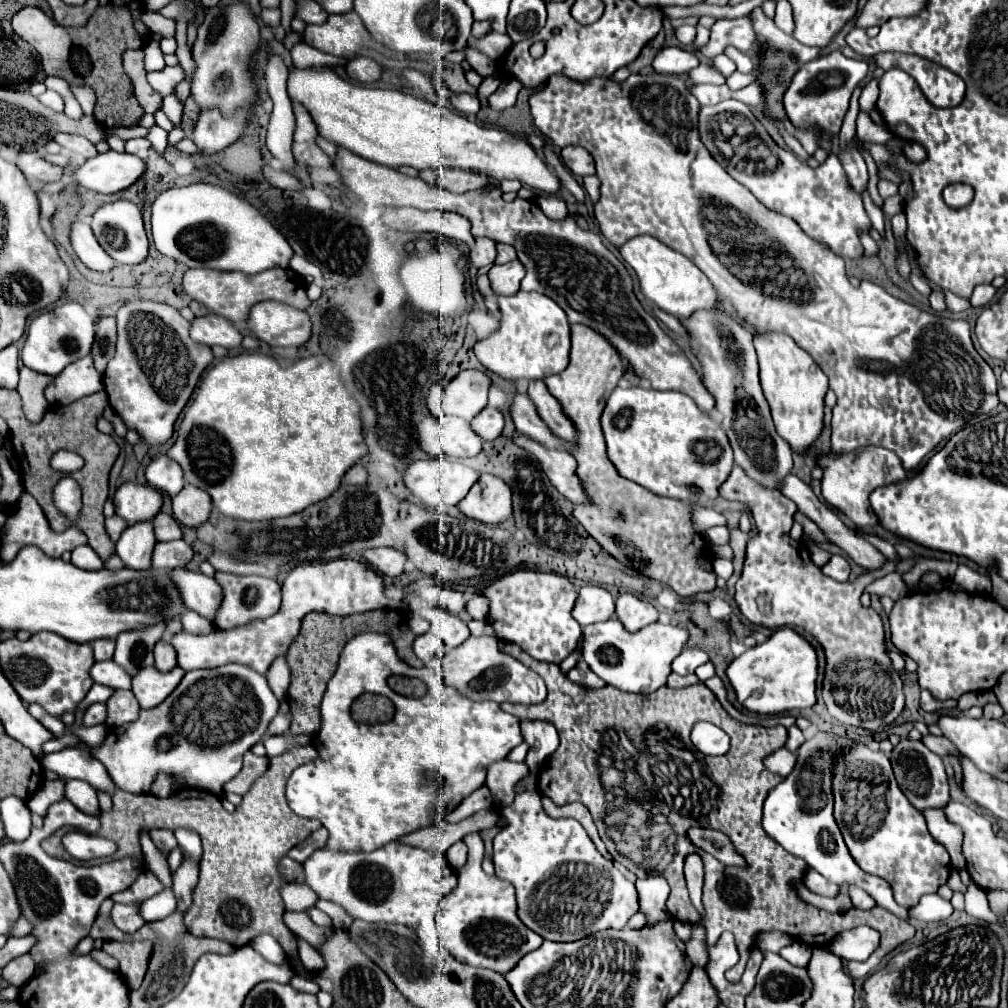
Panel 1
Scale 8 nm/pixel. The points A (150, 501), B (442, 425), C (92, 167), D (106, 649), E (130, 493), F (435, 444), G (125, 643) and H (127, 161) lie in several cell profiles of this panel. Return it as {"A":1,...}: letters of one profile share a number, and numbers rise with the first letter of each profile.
{"A":1,"B":2,"C":3,"D":4,"E":1,"F":2,"G":5,"H":3}

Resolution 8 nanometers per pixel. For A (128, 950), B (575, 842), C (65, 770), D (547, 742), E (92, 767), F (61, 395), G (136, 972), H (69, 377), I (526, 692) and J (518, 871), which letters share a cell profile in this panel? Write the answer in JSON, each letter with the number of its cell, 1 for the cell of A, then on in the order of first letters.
{"A":1,"B":2,"C":3,"D":4,"E":3,"F":5,"G":1,"H":5,"I":6,"J":2}

